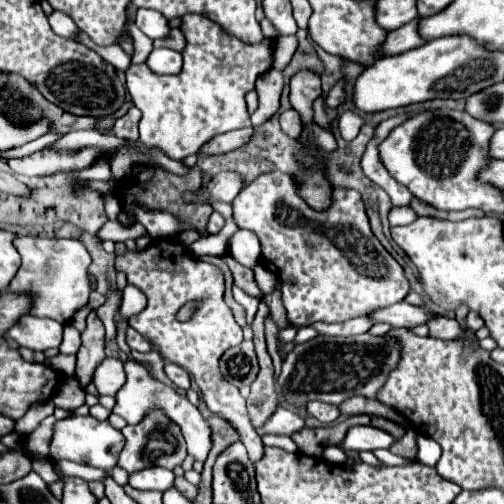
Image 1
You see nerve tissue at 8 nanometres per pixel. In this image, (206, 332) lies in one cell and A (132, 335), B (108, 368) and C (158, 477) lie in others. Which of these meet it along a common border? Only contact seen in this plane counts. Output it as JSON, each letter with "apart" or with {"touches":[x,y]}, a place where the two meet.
{"A":{"touches":[142,336]},"B":"apart","C":"apart"}

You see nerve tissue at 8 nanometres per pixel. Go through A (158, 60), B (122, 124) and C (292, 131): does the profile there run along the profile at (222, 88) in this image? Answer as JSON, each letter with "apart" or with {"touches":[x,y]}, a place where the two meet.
{"A":{"touches":[166,74]},"B":{"touches":[139,119]},"C":"apart"}

